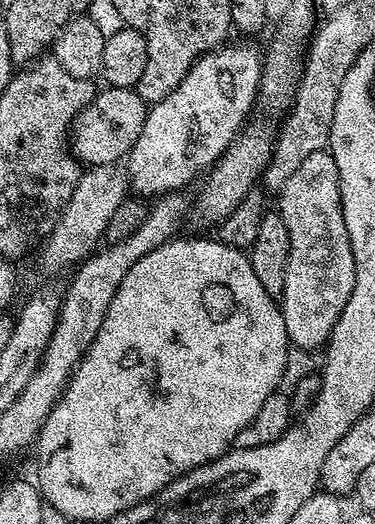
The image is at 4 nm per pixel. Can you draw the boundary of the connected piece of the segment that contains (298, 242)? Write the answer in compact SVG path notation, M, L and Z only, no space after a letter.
M327 149L308 155L301 167L293 171L293 176L285 179L277 200L277 212L285 219L289 231L289 259L281 298L287 339L299 351L315 349L318 345L320 348L326 346L341 311L345 311L355 282L353 247L349 243L349 231L345 231L341 187L333 155Z

